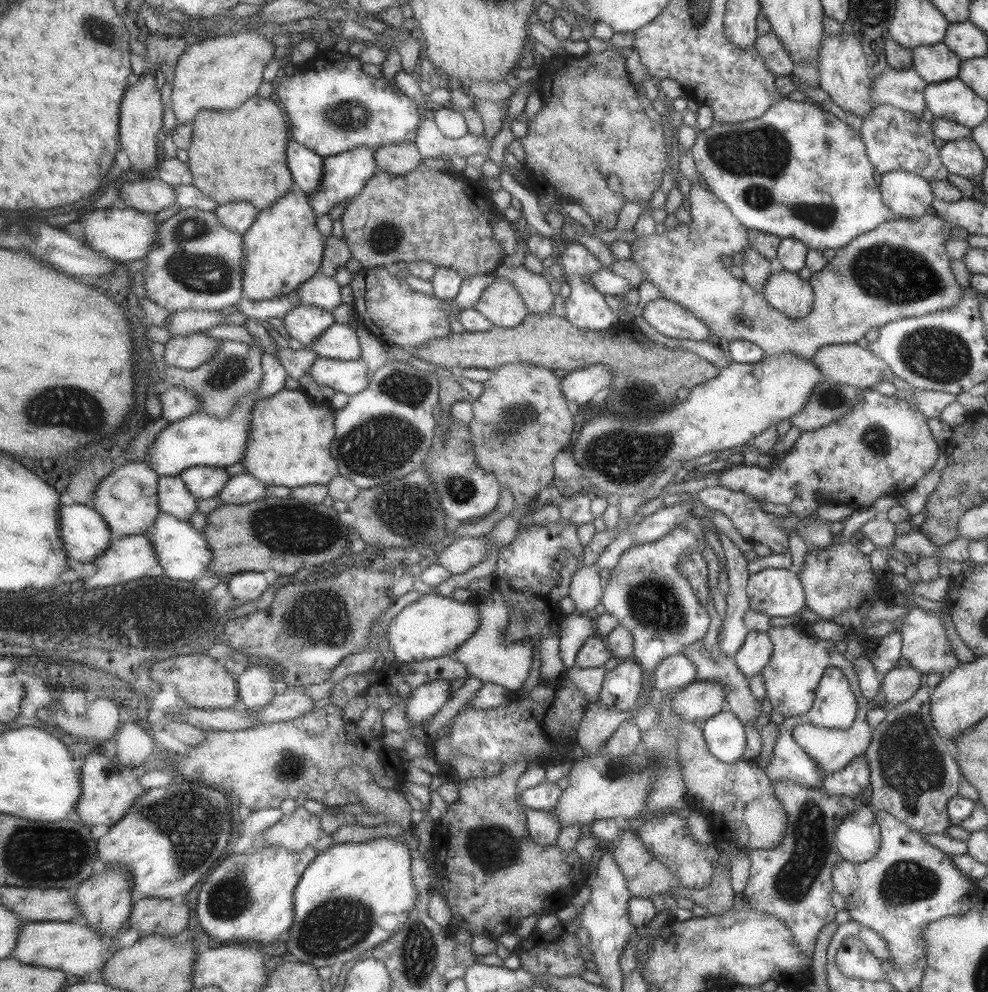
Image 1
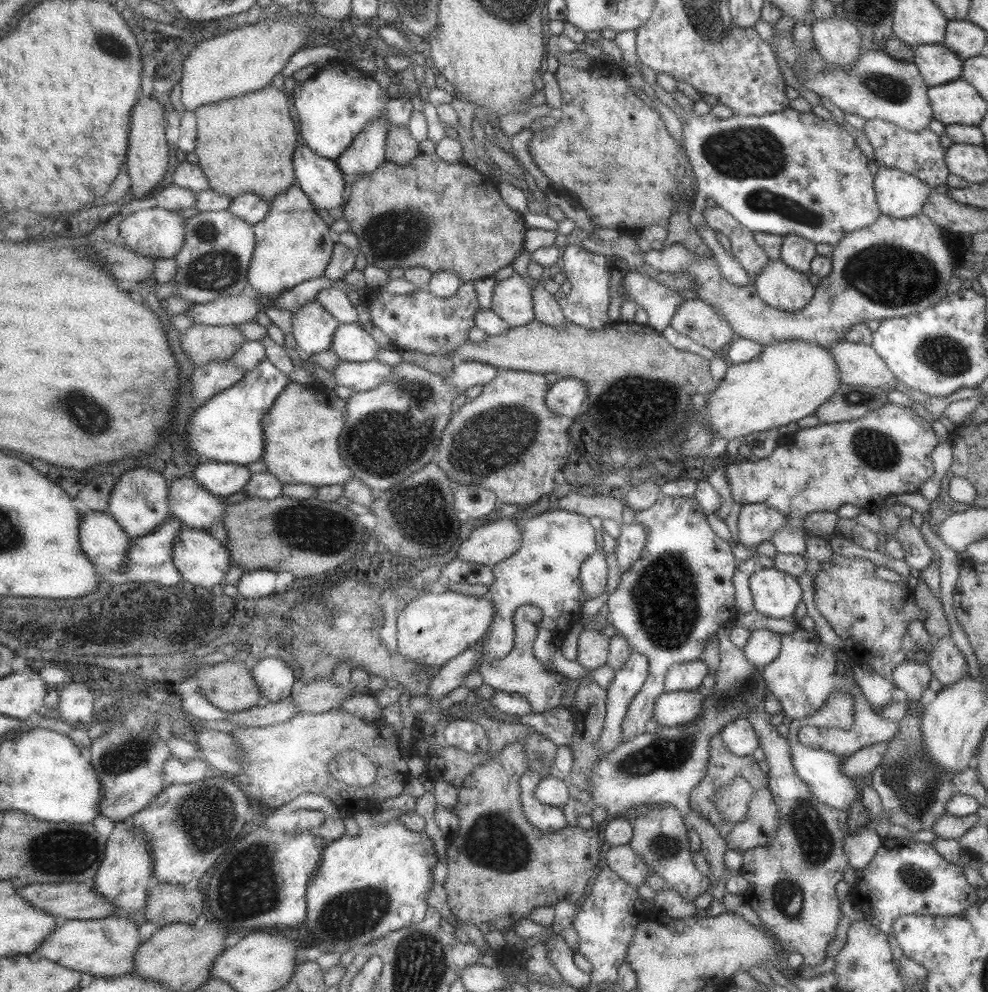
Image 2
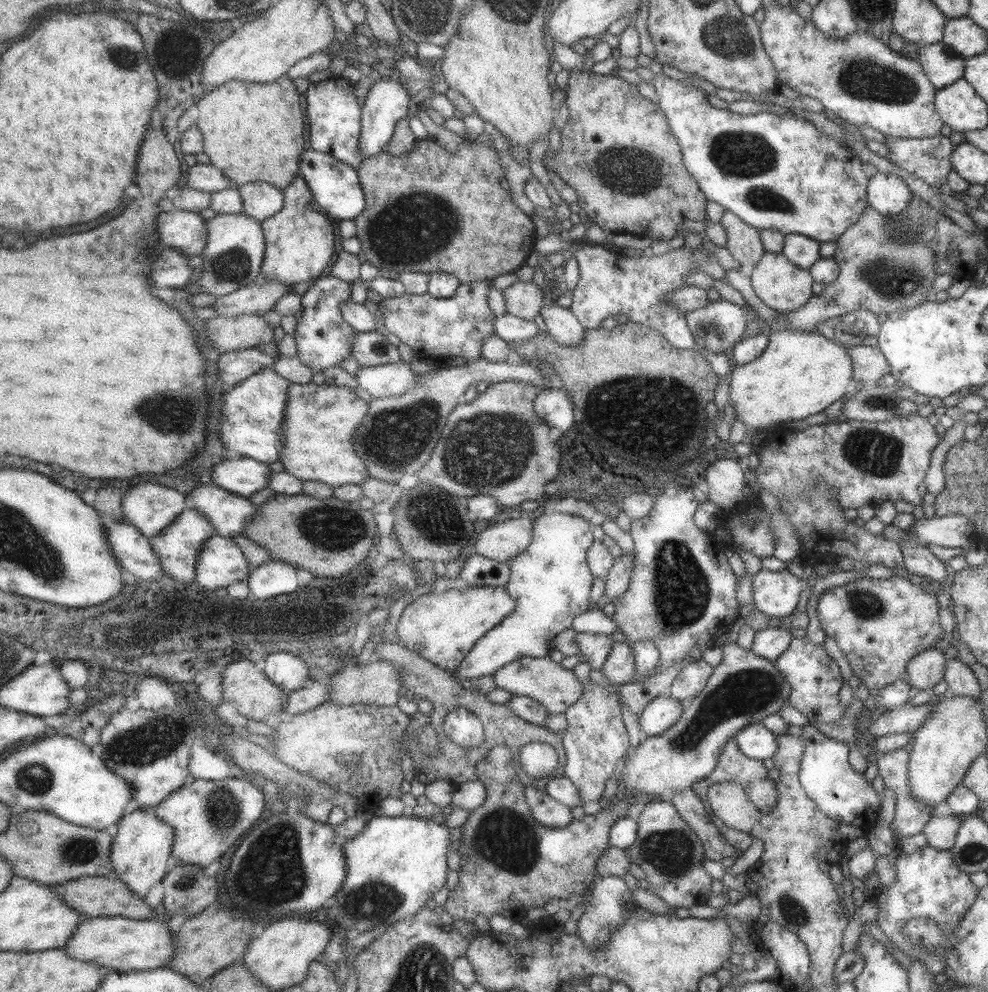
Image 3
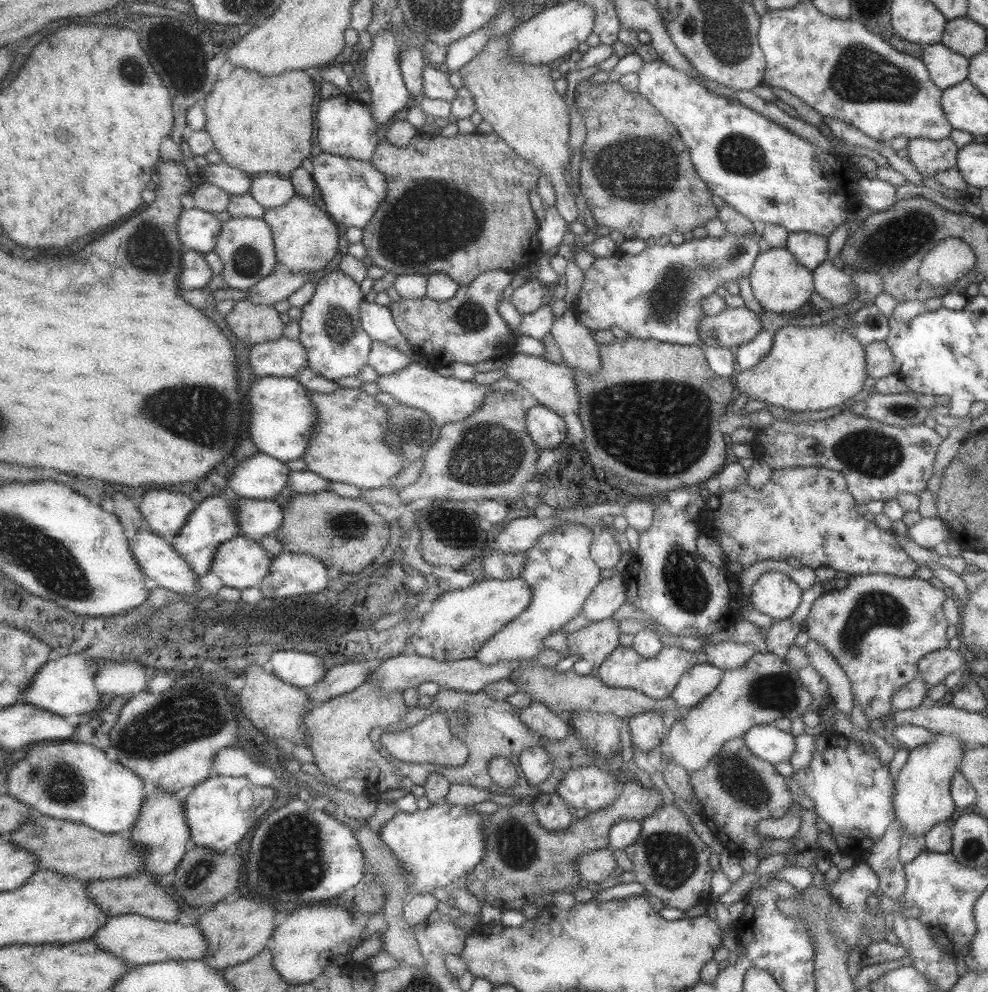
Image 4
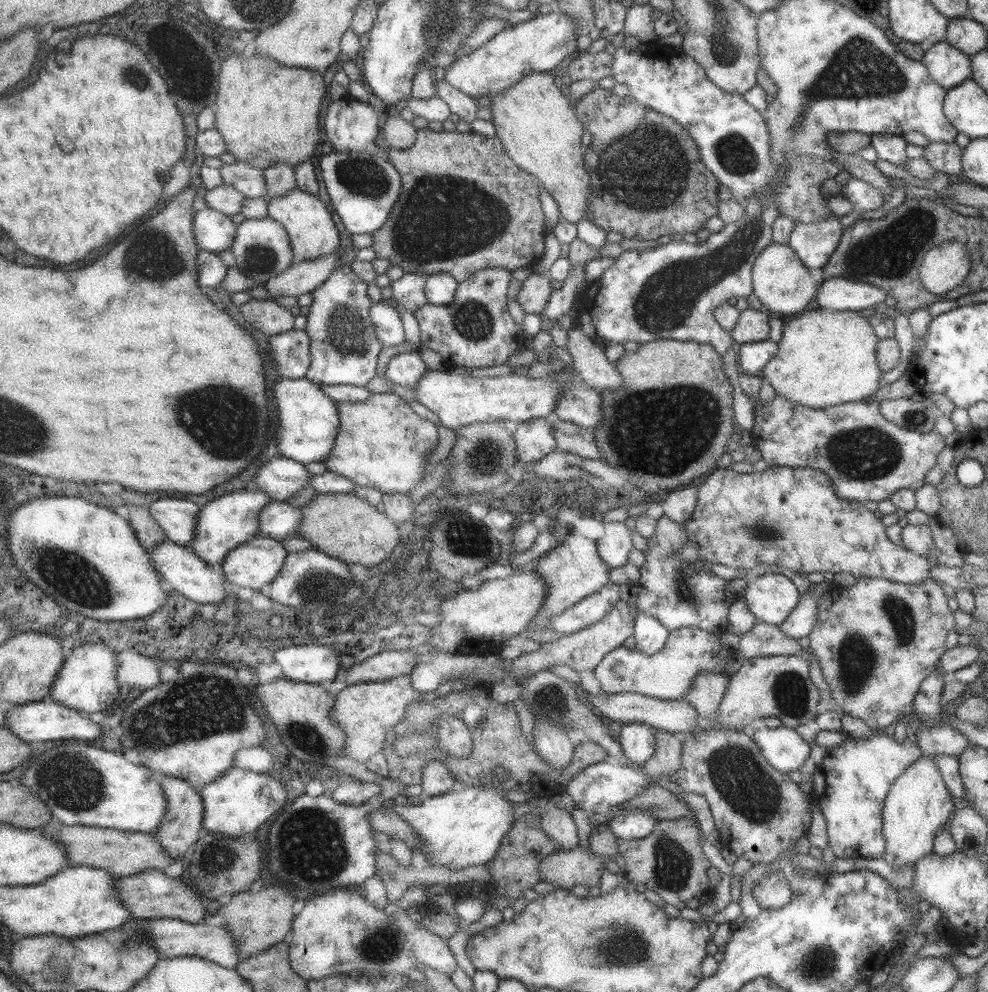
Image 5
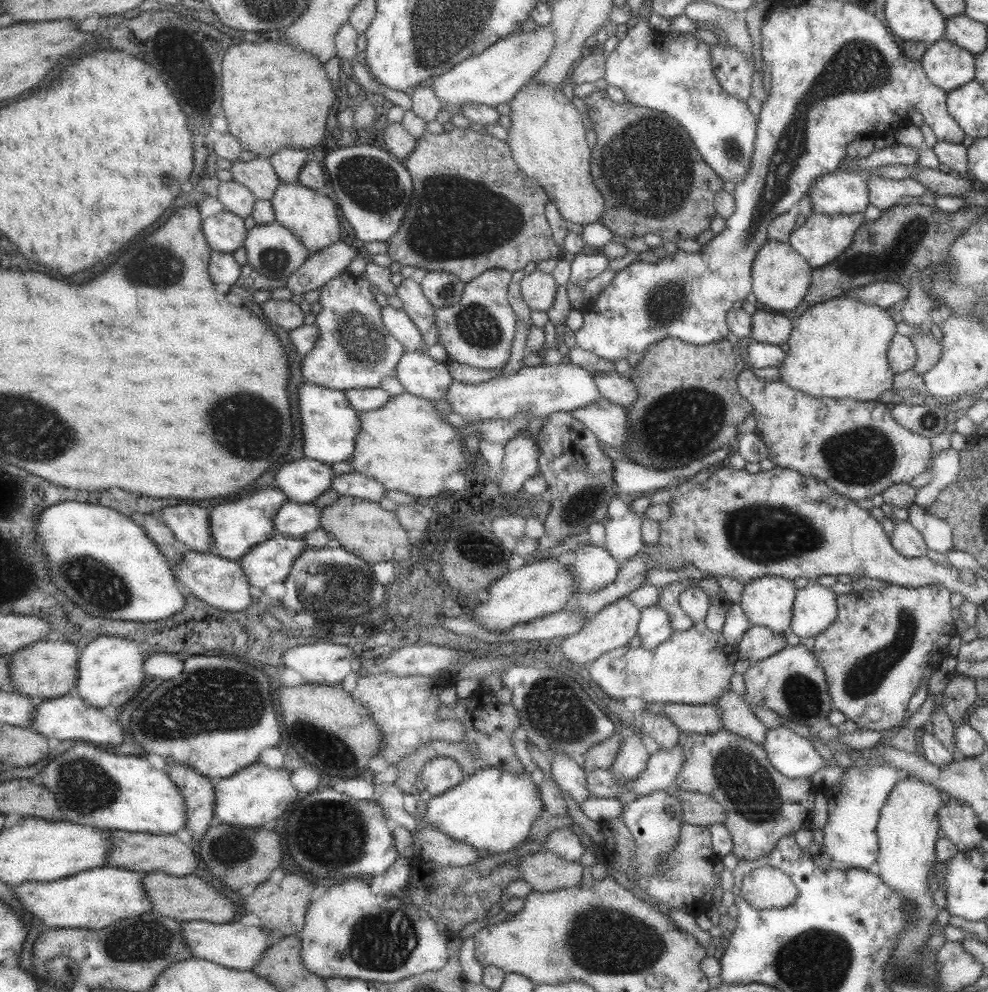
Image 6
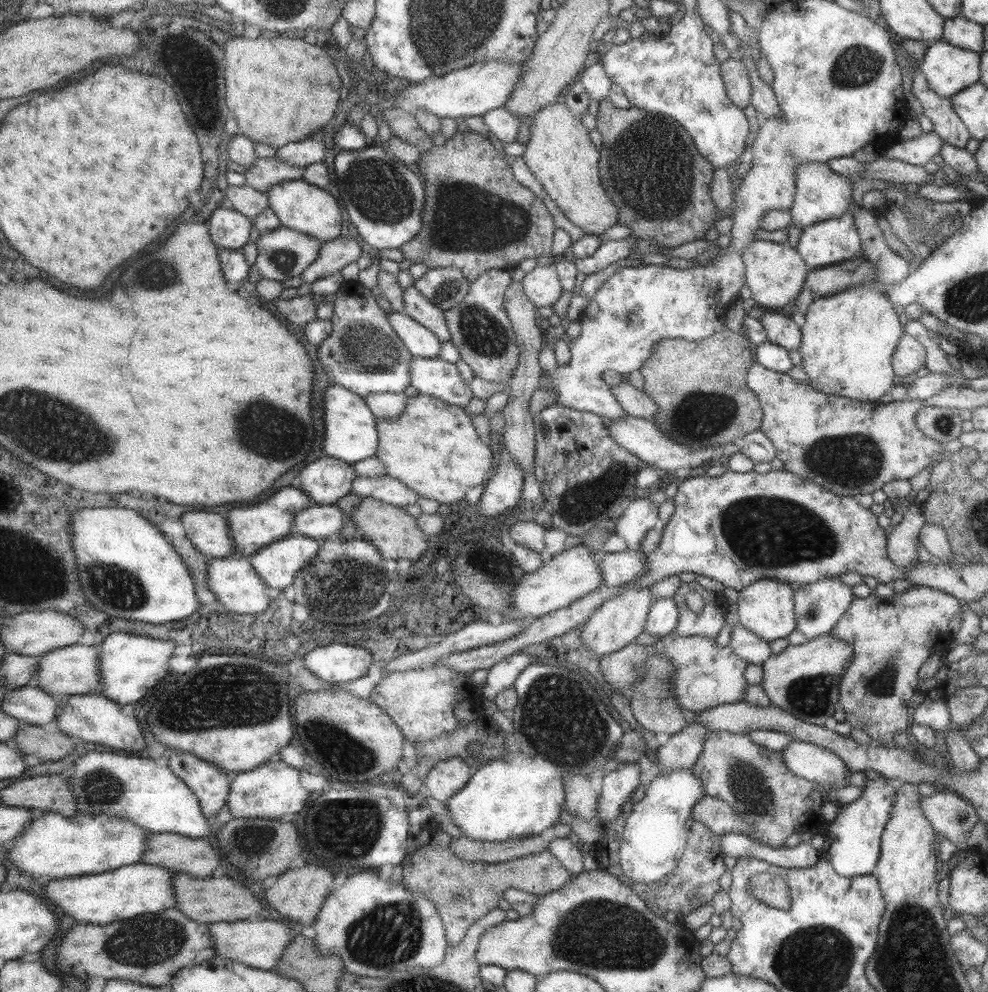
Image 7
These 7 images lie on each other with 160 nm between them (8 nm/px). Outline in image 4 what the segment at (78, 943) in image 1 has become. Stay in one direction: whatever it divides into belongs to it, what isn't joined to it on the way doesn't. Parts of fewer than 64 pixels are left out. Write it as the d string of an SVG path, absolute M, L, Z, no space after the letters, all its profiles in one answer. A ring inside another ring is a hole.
M127 914L111 916L97 934L91 939L101 949L130 962L132 966L145 965L168 960L197 960L204 956L207 943L199 933L197 925L181 926L177 921L165 922L140 916Z

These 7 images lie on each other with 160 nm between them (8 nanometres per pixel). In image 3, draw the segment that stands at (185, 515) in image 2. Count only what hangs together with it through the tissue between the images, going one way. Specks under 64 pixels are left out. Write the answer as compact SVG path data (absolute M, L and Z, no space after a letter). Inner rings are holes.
M207 481L203 486L195 486L187 492L186 498L193 502L194 508L204 516L213 527L213 535L233 538L243 534L243 526L256 513L248 497L235 495Z

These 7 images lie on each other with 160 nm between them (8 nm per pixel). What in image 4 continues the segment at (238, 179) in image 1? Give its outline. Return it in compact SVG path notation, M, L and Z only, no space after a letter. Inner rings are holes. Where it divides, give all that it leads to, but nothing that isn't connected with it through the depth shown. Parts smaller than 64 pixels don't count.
M233 67L226 79L215 81L202 106L205 114L204 129L211 137L213 149L221 156L221 162L237 168L245 174L274 172L289 178L290 172L309 156L311 136L313 136L313 96L315 86L305 70L290 70L277 76L263 76L252 70Z

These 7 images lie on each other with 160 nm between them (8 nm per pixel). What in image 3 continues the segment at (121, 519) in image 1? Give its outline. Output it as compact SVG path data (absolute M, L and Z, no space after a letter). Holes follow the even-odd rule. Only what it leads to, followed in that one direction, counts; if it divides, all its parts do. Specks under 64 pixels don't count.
M141 482L127 491L122 507L127 522L150 540L159 536L185 509L185 497L167 486Z

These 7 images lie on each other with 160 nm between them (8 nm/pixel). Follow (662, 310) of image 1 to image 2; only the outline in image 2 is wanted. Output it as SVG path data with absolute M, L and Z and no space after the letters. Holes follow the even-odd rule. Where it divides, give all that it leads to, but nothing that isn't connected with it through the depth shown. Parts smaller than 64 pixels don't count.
M701 299L681 301L672 312L668 326L713 353L723 353L736 338L727 321Z

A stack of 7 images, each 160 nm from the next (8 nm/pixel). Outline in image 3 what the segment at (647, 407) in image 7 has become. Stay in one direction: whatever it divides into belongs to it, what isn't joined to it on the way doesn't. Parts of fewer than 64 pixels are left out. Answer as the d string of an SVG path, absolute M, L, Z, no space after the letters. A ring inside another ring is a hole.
M543 305L538 312L538 322L554 339L563 346L572 347L578 345L583 338L585 328L571 314L569 308L551 305Z

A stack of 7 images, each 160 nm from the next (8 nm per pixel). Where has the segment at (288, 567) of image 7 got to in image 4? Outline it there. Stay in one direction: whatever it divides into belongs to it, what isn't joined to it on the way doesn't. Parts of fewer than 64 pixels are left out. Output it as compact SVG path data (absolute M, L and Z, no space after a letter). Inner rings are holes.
M237 535L217 547L208 572L215 574L223 586L243 590L257 586L267 574L270 560L258 541Z

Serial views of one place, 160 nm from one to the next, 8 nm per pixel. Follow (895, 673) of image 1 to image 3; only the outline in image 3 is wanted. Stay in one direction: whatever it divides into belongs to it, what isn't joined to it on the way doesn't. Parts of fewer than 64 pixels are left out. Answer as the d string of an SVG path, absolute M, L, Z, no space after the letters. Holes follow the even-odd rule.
M929 648L912 656L905 665L907 685L913 691L929 691L943 679L946 655L940 649Z

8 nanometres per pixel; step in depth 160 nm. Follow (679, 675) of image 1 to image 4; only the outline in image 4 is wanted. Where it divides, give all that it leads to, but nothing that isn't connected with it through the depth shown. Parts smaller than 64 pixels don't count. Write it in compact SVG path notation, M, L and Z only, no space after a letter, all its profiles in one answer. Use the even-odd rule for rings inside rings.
M697 663L683 672L669 696L678 706L691 708L719 684L724 670L711 663Z

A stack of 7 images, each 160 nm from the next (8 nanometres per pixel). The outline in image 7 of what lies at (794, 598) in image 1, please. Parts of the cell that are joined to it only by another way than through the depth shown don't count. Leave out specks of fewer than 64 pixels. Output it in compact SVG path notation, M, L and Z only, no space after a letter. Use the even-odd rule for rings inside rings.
M768 578L752 582L738 591L733 609L736 622L768 643L775 639L785 639L795 630L794 593L789 583Z

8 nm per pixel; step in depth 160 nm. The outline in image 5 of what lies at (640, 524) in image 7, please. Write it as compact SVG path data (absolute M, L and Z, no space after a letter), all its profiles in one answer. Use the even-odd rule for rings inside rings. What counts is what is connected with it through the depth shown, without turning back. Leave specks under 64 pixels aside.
M623 521L604 523L603 536L597 538L596 549L607 566L623 566L627 562L627 552L632 548L631 532Z

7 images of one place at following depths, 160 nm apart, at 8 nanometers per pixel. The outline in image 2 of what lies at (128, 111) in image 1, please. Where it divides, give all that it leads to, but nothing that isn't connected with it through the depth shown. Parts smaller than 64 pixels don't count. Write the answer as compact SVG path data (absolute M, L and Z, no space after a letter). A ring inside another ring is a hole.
M152 94L147 97L139 97L134 102L131 109L131 132L129 152L127 153L127 162L125 167L130 177L130 190L132 199L143 199L147 194L153 192L157 182L163 178L167 172L167 144L165 144L165 120L163 120L163 110L157 104L157 99Z

